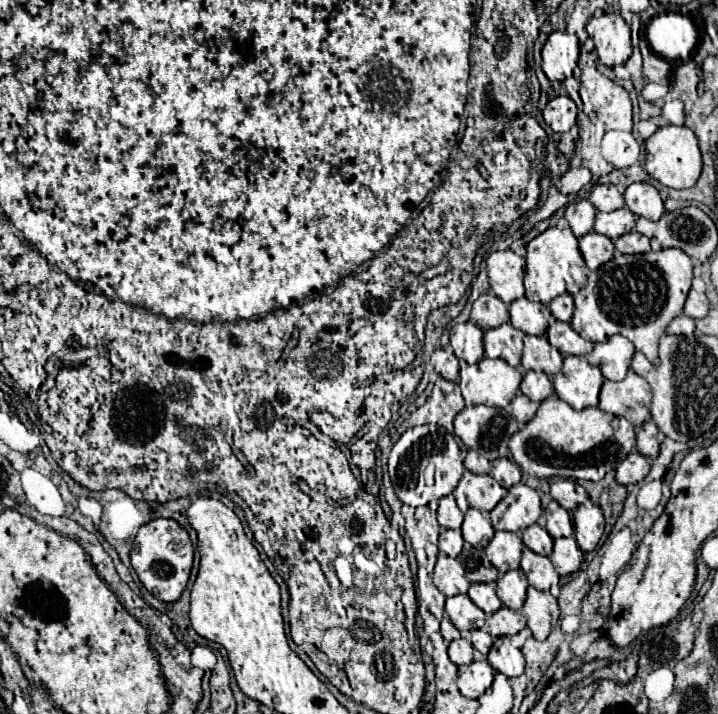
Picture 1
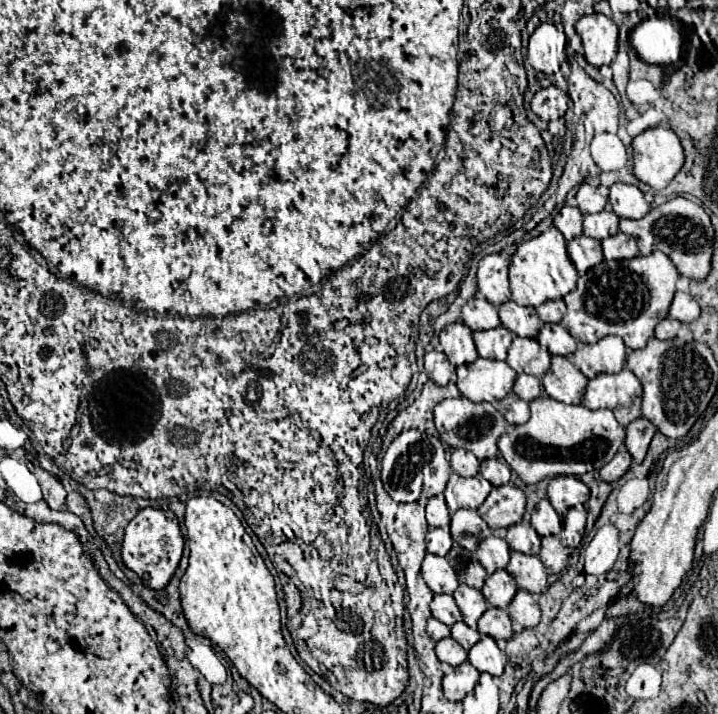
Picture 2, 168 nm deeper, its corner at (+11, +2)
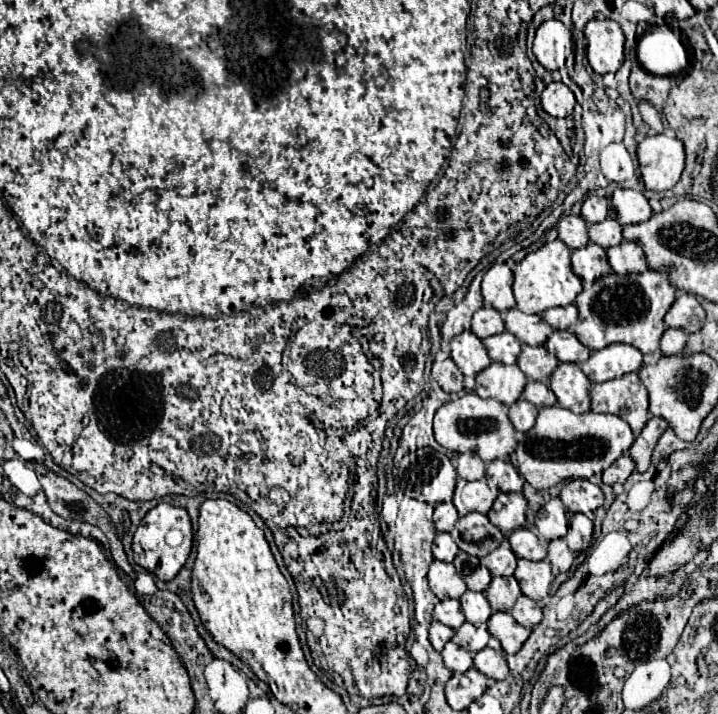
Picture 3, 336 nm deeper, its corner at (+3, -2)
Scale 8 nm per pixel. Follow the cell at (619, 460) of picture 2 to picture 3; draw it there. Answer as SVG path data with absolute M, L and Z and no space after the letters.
M621 455L609 469L603 471L603 483L605 485L615 485L615 483L625 483L627 477L633 473L635 463L629 455Z

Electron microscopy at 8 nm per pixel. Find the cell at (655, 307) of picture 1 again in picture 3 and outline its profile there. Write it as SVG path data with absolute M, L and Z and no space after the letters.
M653 269L639 273L639 275L615 275L613 271L601 277L599 281L593 283L593 287L583 289L577 295L577 307L579 307L579 323L575 325L575 335L577 339L587 347L587 349L603 349L611 343L627 343L637 347L641 353L653 353L659 349L661 335L665 331L663 315L669 311L669 307L675 301L675 287L669 283L667 273L657 273Z

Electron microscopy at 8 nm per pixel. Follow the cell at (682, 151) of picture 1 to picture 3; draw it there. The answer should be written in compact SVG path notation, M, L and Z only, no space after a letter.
M653 135L637 145L641 179L651 191L673 189L685 165L685 149L677 137Z

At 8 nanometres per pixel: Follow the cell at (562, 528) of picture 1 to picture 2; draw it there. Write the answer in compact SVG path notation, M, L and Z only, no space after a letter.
M541 499L531 515L531 527L541 535L559 535L561 531L561 517L557 515L557 511L551 507L551 503L547 499Z

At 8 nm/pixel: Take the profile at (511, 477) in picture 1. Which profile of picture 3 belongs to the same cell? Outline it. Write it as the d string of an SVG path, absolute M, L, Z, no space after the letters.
M495 459L487 465L487 483L491 487L497 487L501 493L515 493L523 487L523 479L517 469L501 459Z

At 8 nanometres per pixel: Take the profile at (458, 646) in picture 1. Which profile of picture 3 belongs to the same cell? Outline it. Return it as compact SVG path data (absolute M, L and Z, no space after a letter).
M449 641L449 643L443 647L441 655L443 655L443 661L445 661L447 669L451 669L453 673L465 673L465 671L473 665L471 653L469 653L467 649L455 645L453 641Z

